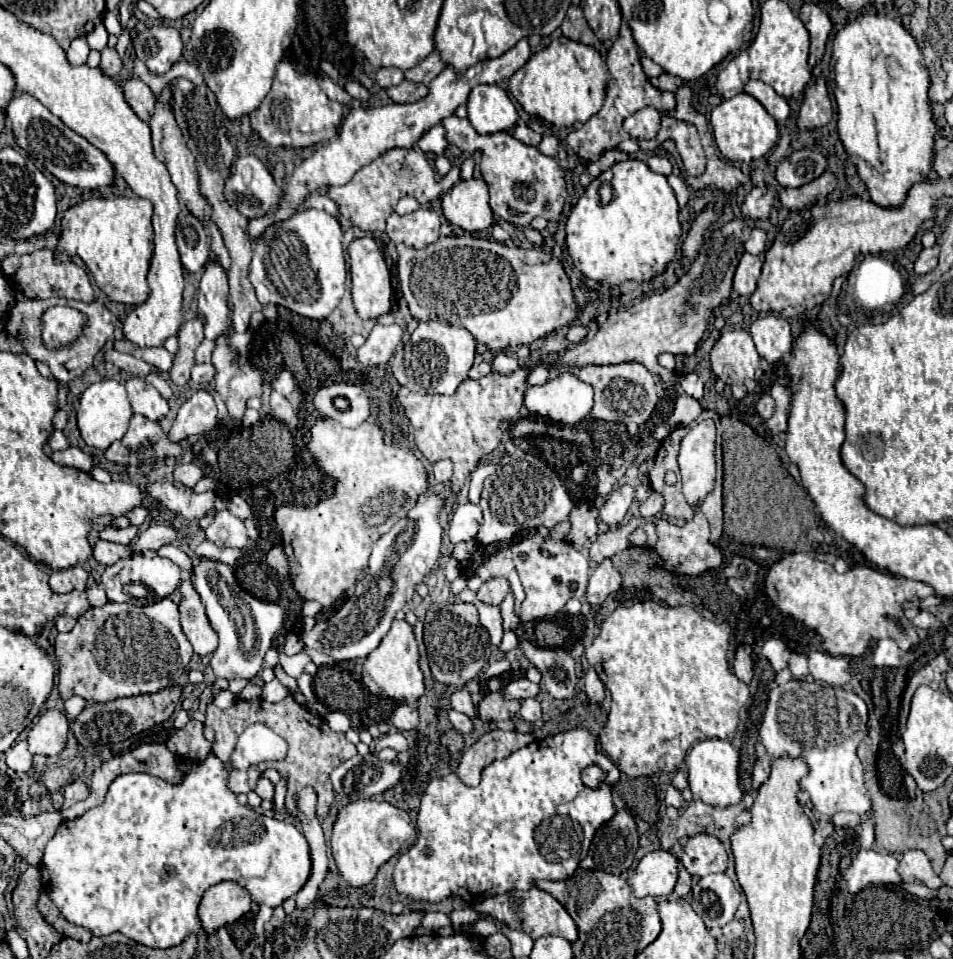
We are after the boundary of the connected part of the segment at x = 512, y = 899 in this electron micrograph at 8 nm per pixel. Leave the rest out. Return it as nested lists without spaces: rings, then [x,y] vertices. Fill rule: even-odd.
[[[531,888],[527,892],[521,890],[513,890],[501,896],[491,896],[479,904],[475,904],[475,910],[481,914],[487,914],[503,924],[507,924],[513,930],[523,930],[525,934],[529,934],[533,940],[541,938],[541,936],[561,936],[569,942],[577,940],[577,926],[573,922],[573,918],[567,914],[567,910],[547,892],[539,890],[539,888]]]

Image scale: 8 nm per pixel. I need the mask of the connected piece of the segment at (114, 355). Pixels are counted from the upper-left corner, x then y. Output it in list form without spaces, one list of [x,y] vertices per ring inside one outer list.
[[[113,348],[105,350],[103,358],[105,358],[105,362],[107,362],[107,364],[113,364],[113,366],[117,366],[117,368],[121,368],[121,370],[129,372],[129,374],[135,374],[135,376],[147,376],[149,372],[159,374],[159,370],[157,370],[155,366],[149,366],[147,362],[143,362],[143,360],[139,360],[139,358],[131,356],[131,354],[115,352]]]

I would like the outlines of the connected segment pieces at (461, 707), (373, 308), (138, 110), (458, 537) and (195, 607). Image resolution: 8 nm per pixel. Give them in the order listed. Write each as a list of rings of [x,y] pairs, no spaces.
[[[461,688],[461,690],[453,692],[453,694],[451,694],[451,698],[449,698],[449,704],[451,704],[451,708],[455,708],[457,712],[467,714],[469,718],[471,718],[471,716],[475,716],[475,706],[473,706],[471,696],[469,696],[469,692],[467,692],[465,688]]]
[[[363,236],[363,238],[355,238],[349,248],[349,272],[353,278],[353,302],[355,302],[355,310],[357,314],[367,320],[367,318],[379,318],[383,314],[387,314],[391,310],[391,274],[387,270],[385,258],[379,250],[379,246],[375,244],[373,238]]]
[[[131,78],[123,84],[123,92],[125,92],[129,106],[135,110],[135,114],[147,122],[153,116],[155,102],[157,102],[151,88],[141,78]]]
[[[469,502],[459,504],[459,508],[455,510],[455,514],[451,518],[451,526],[449,526],[451,544],[473,540],[481,528],[481,524],[483,524],[483,516],[481,516],[479,506],[469,504]]]
[[[185,578],[181,582],[179,590],[181,590],[179,614],[181,614],[183,632],[199,656],[209,656],[215,652],[219,636],[211,628],[211,622],[205,614],[205,606],[201,602],[201,596],[197,594],[197,590],[189,578]]]

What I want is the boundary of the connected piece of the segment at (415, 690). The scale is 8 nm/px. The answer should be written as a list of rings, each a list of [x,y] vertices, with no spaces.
[[[405,620],[393,622],[385,640],[381,640],[381,644],[365,658],[361,680],[371,690],[371,694],[379,698],[417,702],[425,694],[423,672],[419,668],[419,650],[413,636],[413,626],[409,626]]]

